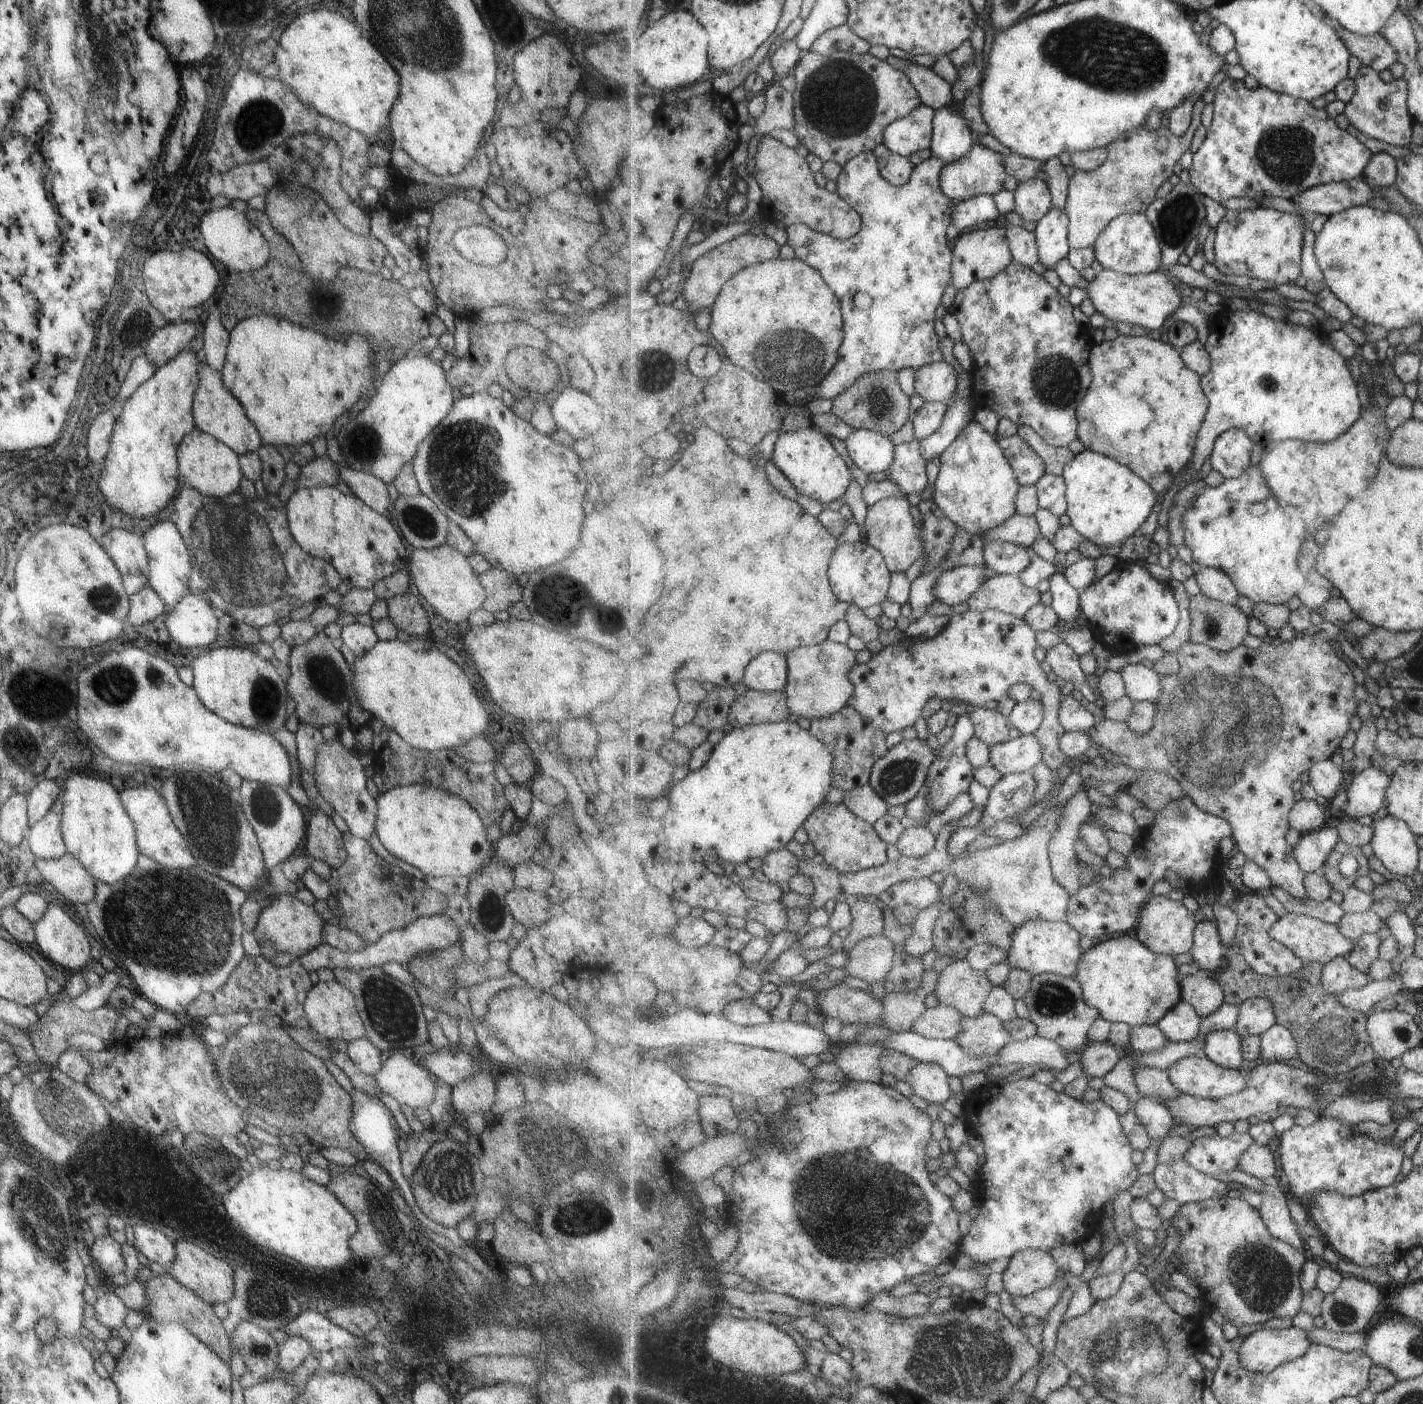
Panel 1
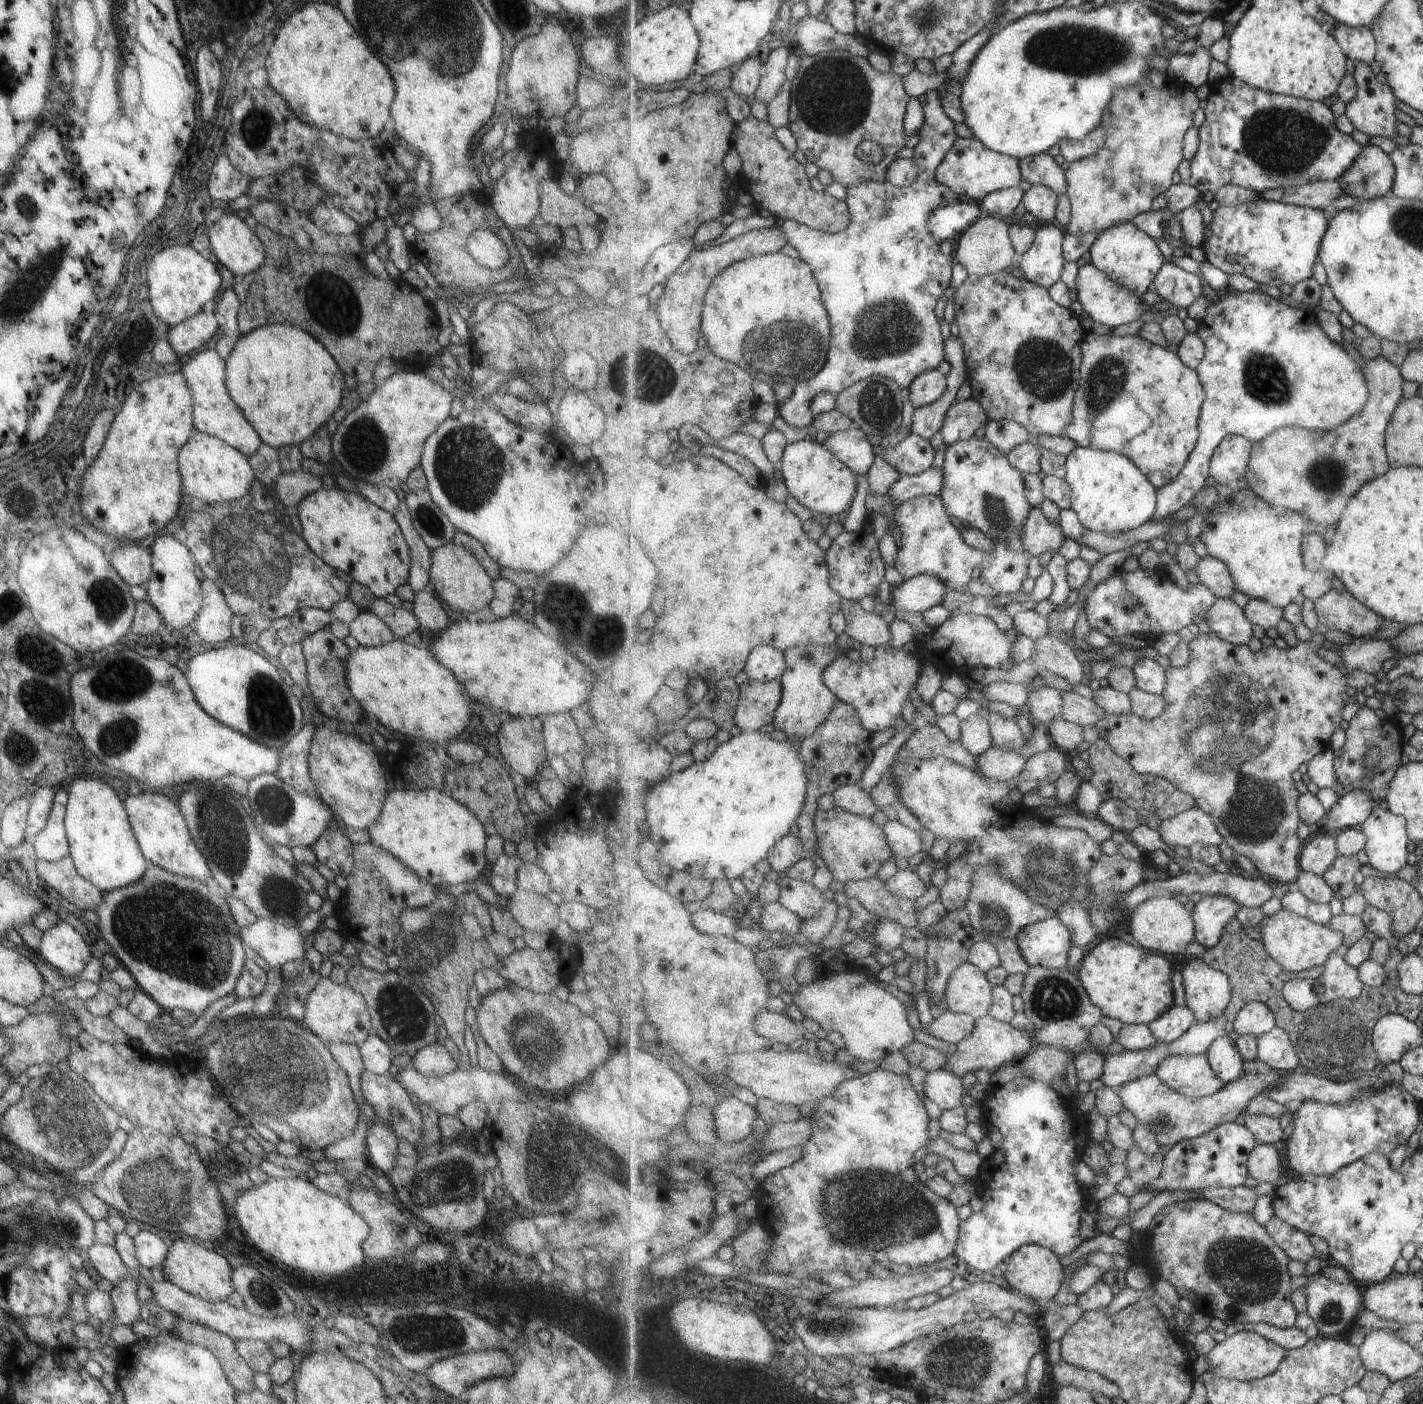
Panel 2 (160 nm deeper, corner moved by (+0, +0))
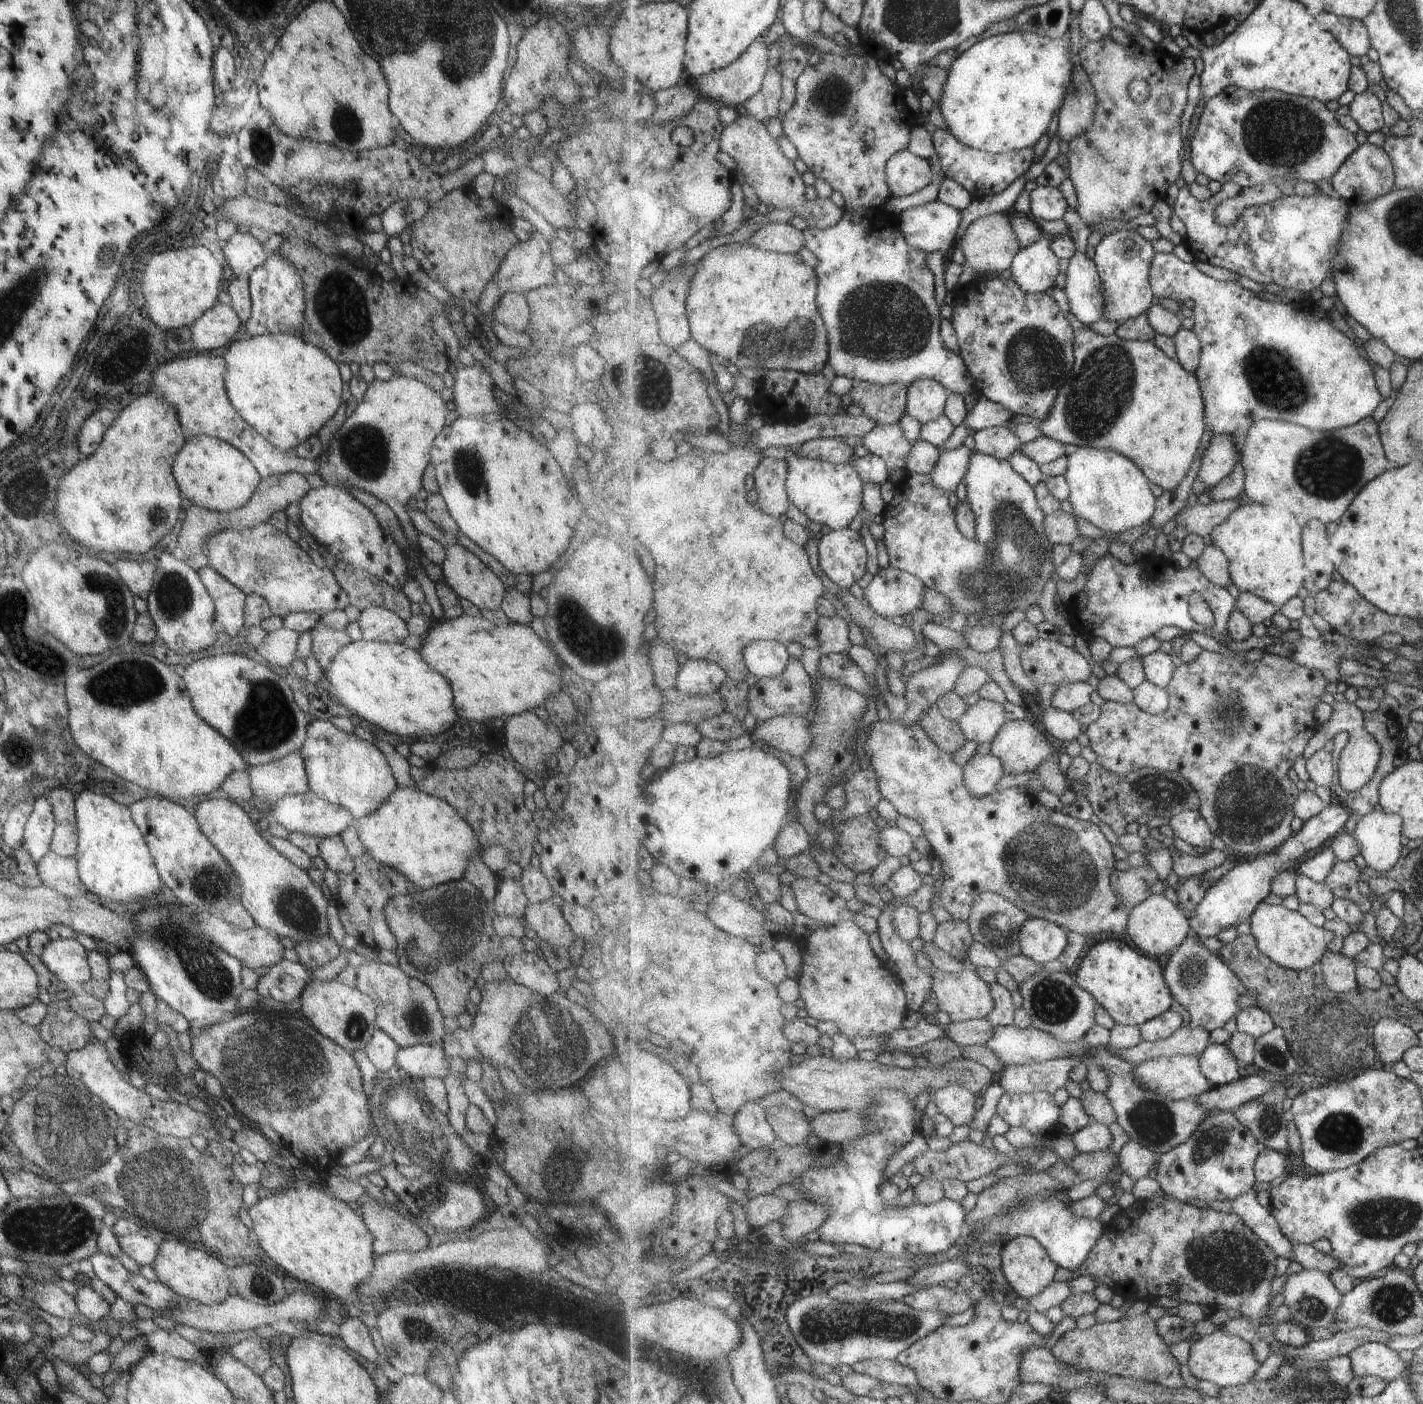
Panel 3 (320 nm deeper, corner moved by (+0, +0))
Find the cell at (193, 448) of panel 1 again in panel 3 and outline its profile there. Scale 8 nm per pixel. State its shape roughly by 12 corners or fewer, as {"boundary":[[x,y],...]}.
{"boundary":[[185,440],[171,474],[182,499],[240,508],[260,480],[239,450]]}

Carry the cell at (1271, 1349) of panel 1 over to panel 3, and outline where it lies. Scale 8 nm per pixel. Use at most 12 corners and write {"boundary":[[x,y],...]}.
{"boundary":[[1220,1329],[1194,1340],[1187,1365],[1221,1388],[1248,1384],[1263,1360]]}

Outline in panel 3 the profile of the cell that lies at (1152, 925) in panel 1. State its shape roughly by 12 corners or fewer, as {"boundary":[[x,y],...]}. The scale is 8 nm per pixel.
{"boundary":[[1157,894],[1132,909],[1139,951],[1169,956],[1194,933],[1187,914]]}

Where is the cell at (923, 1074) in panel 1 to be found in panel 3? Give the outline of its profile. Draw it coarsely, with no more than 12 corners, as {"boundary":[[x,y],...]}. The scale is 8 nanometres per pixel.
{"boundary":[[961,1084],[934,1093],[936,1106],[953,1124],[970,1127],[977,1097]]}

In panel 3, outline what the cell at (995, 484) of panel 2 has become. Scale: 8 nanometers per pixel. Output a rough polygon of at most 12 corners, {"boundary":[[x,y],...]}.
{"boundary":[[973,451],[975,540],[931,474],[882,515],[889,566],[955,611],[1031,612],[1057,568],[1034,486]]}

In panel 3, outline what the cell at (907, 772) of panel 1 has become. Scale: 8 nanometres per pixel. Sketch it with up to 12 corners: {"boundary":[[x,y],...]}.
{"boundary":[[936,703],[920,724],[947,754],[968,741],[959,722],[947,719]]}

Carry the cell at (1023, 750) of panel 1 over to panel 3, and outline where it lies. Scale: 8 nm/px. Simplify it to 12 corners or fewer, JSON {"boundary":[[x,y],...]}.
{"boundary":[[991,751],[964,766],[965,786],[975,798],[992,794],[1006,774]]}

